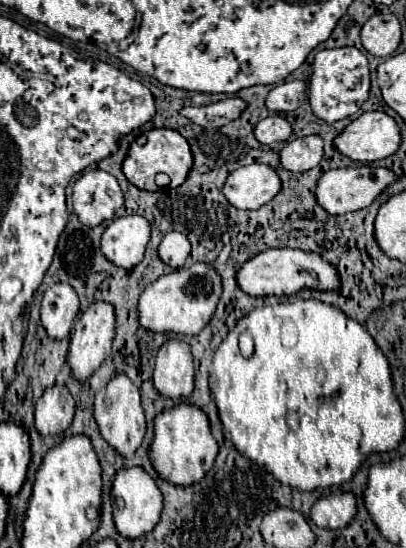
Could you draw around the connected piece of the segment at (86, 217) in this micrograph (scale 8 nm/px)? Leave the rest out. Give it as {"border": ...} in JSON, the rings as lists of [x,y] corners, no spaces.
{"border":[[[92,170],[80,176],[74,184],[72,200],[74,212],[88,228],[112,220],[124,204],[118,180],[104,170]]]}

